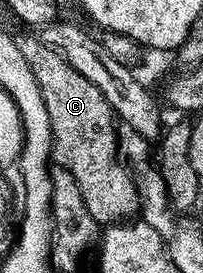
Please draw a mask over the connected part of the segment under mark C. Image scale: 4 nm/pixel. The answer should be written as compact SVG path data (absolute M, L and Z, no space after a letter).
M22 38L20 44L23 57L41 90L47 116L50 117L52 162L67 168L71 177L75 177L83 205L98 224L108 225L132 216L129 214L139 207L139 192L134 176L119 158L115 116L103 93L99 93L99 89L95 89L95 85L91 85L83 73L71 69L65 58L54 47L41 42L40 38Z

